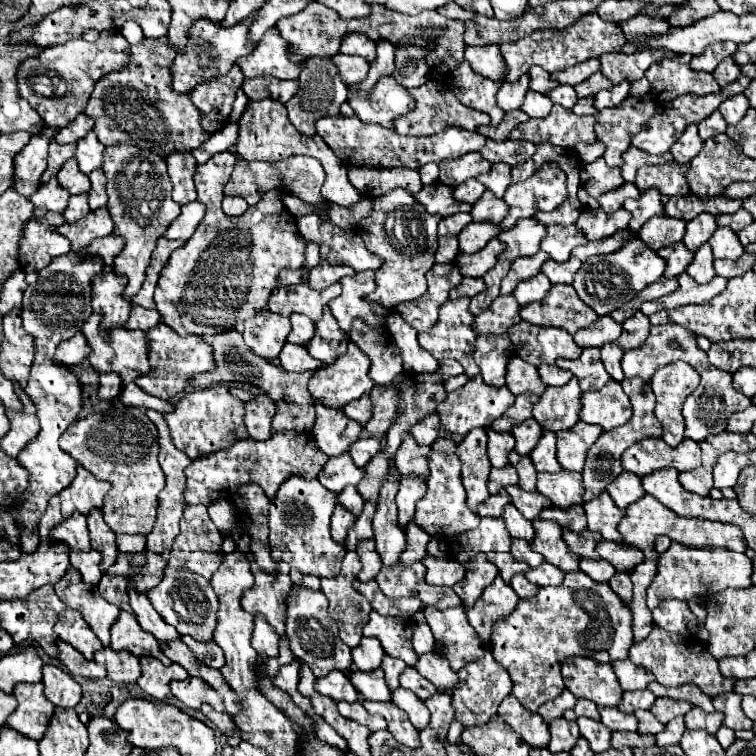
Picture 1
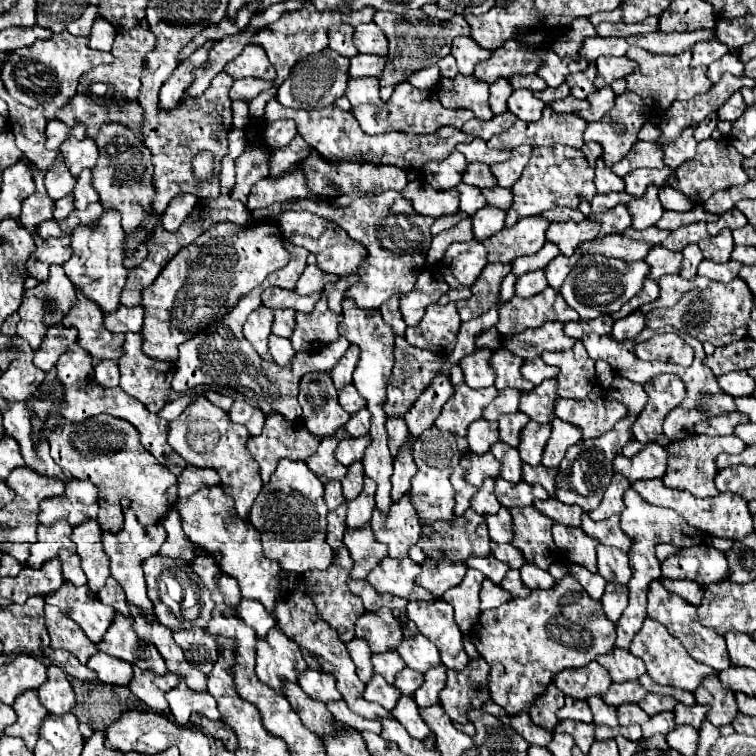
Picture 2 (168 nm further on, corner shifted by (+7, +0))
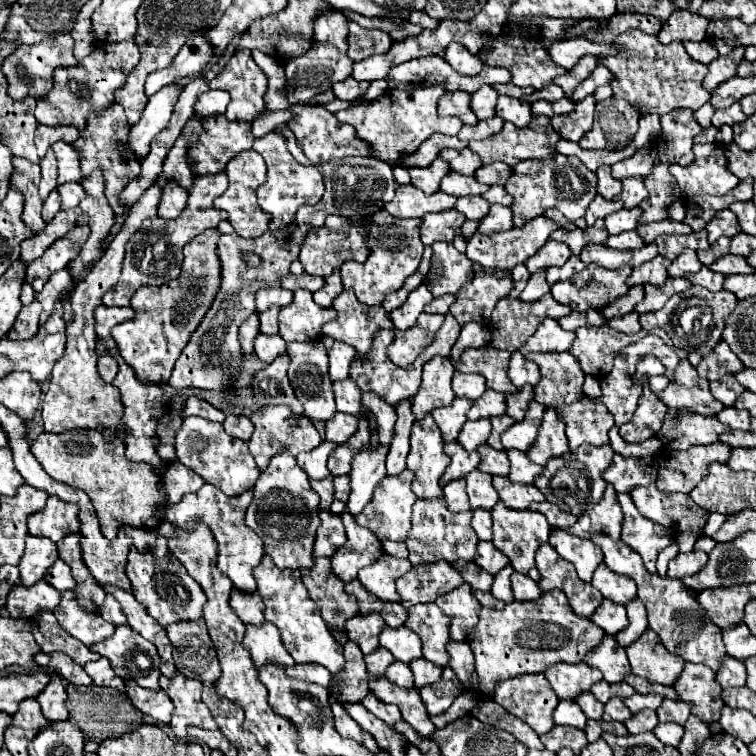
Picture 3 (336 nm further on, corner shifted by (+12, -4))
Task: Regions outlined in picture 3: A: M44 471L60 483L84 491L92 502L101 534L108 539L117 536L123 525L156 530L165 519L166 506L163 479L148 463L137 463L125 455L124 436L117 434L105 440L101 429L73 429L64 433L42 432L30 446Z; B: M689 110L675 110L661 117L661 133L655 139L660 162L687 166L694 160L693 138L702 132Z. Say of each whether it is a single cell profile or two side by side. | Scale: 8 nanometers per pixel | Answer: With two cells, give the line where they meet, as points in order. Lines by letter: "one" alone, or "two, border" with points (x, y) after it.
A: one
B: one

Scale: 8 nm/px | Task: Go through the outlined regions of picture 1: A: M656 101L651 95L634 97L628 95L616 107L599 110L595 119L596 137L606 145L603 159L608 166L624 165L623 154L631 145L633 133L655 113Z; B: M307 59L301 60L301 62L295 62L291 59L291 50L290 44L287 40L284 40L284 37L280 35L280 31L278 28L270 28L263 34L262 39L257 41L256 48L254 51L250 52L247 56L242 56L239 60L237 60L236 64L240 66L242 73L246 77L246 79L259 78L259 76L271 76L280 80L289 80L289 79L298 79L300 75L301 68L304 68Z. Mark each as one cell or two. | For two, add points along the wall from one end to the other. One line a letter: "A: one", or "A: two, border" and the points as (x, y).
A: one
B: one

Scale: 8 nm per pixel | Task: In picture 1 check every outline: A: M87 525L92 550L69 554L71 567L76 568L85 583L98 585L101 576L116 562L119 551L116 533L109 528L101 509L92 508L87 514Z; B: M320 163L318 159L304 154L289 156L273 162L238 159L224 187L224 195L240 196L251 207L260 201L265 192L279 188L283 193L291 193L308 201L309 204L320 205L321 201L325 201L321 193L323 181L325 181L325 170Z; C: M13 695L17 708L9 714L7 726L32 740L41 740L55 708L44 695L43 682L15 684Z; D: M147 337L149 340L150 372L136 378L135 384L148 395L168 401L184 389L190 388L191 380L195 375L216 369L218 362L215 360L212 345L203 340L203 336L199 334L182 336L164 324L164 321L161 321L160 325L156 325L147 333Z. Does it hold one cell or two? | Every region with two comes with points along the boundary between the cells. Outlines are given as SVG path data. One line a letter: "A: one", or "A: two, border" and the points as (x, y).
A: two, border (93, 549), (101, 556), (99, 568), (103, 572)
B: one
C: one
D: one

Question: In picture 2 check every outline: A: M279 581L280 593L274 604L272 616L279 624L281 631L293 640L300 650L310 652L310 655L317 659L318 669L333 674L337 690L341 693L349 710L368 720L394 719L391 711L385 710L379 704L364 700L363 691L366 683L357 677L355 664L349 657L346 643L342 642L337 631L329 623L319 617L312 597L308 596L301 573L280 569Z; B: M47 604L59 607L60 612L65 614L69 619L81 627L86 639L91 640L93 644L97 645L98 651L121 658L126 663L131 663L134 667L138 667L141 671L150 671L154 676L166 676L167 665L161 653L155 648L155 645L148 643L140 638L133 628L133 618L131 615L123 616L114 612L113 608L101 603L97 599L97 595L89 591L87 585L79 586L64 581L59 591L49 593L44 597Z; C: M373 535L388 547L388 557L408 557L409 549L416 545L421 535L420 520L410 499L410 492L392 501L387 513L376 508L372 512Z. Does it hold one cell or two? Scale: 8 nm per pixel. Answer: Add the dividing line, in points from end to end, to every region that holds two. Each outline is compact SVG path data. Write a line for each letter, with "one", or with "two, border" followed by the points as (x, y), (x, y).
A: one
B: two, border (116, 613), (100, 640), (95, 644)
C: one

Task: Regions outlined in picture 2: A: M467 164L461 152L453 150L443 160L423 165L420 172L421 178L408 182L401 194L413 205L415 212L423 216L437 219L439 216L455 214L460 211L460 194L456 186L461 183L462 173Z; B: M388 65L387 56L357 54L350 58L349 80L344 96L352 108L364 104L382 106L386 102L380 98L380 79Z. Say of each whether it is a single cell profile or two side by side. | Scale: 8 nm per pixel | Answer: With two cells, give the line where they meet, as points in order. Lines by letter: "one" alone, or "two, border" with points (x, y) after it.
A: two, border (421, 178), (438, 190), (455, 187)
B: two, border (349, 77), (373, 76), (379, 79)

